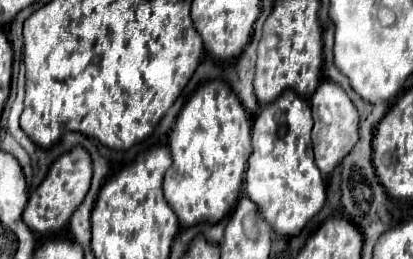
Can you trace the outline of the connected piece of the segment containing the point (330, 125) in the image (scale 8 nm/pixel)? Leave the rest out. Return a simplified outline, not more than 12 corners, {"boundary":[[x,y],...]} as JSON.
{"boundary":[[322,81],[310,97],[312,151],[330,177],[358,141],[358,111]]}

